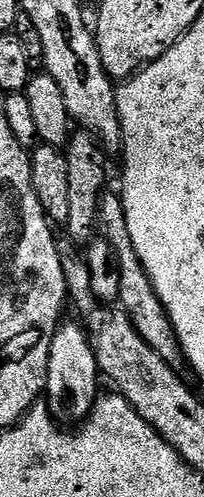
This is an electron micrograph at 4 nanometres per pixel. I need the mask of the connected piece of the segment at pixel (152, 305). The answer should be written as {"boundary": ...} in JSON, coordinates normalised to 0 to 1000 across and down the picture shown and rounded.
{"boundary":[[[525,382],[500,388],[480,408],[480,455],[475,465],[569,503],[569,519],[588,519],[588,543],[598,559],[588,563],[588,606],[593,626],[627,632],[647,656],[804,720],[843,734],[868,734],[882,724],[882,702],[873,696],[873,676],[853,670],[853,656],[833,650],[833,640],[814,632],[814,620],[794,614],[794,602],[765,592],[755,569],[735,565],[735,549],[721,533],[676,517],[667,503],[647,495],[647,479],[627,471],[627,439],[608,439],[608,414],[593,392],[574,384]]]}

